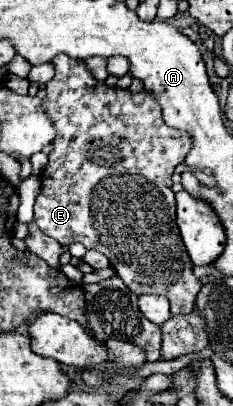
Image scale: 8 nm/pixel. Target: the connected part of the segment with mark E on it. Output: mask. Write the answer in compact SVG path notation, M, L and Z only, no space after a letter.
M55 56L53 64L55 64L55 76L45 86L47 96L43 100L43 106L57 128L57 136L53 140L53 152L49 154L49 162L41 174L41 192L37 194L37 200L35 200L35 224L47 236L55 238L61 246L81 242L85 248L95 248L97 252L105 254L111 268L117 272L117 276L121 276L121 280L125 282L125 286L131 292L135 292L137 296L139 294L163 294L163 296L167 296L171 302L171 316L193 312L195 296L201 290L201 280L193 274L193 262L189 260L189 254L185 252L179 228L175 224L175 194L171 190L173 170L177 164L181 164L185 160L185 156L189 154L189 148L191 148L189 134L181 132L181 130L173 130L163 122L161 106L159 106L155 96L149 96L149 92L131 94L129 90L121 90L117 86L107 86L105 82L95 80L95 76L89 72L89 68L85 68L85 60L73 60L71 56Z

